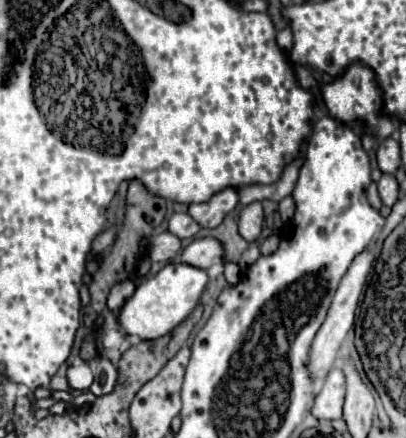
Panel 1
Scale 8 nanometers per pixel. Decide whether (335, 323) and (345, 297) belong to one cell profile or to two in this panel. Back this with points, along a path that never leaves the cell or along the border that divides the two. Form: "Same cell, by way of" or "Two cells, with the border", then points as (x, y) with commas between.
Same cell, by way of (335, 306)

